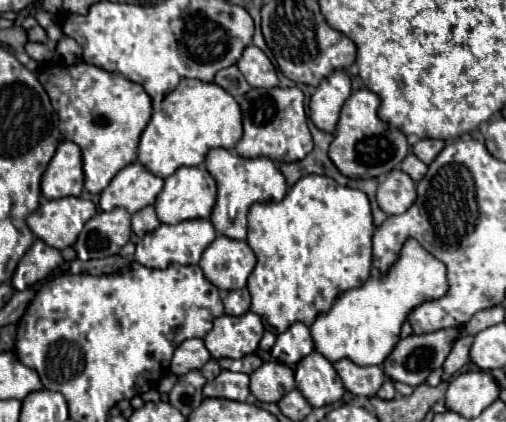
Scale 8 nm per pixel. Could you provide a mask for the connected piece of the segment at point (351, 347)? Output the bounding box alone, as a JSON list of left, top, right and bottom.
[310,239,446,365]

